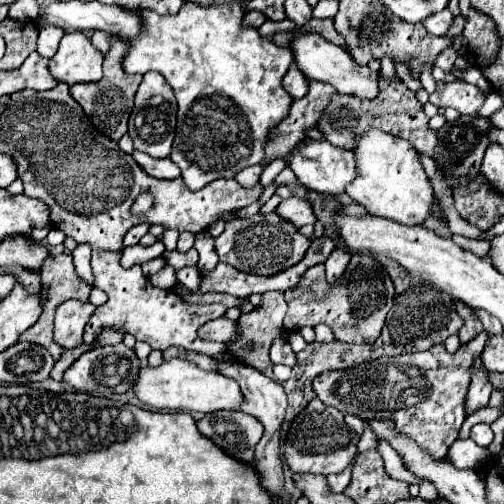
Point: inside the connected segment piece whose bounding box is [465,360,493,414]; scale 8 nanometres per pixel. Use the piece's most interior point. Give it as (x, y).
(478, 396)

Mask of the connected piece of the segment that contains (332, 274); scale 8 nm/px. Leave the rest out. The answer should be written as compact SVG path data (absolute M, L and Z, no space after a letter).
M335 248L335 250L329 254L329 258L327 258L327 262L325 262L327 282L329 282L329 284L335 284L335 282L341 278L341 274L345 272L345 268L347 268L347 264L349 264L349 258L351 258L351 254L349 254L347 250L343 250L343 248Z

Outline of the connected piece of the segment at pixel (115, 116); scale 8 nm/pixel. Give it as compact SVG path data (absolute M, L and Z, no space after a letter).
M117 40L111 46L111 50L105 54L103 78L99 82L87 82L87 84L73 84L71 86L71 96L83 106L85 114L95 124L95 128L115 142L127 132L127 120L129 120L129 114L133 108L133 96L137 92L137 86L141 84L139 74L131 76L123 70L123 58L125 58L127 50L129 50L129 44L125 44L123 40Z

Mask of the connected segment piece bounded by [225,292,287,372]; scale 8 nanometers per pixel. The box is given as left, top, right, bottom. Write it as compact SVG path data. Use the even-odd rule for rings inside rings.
M265 292L263 300L259 306L255 306L249 314L241 314L237 320L237 332L235 338L229 340L227 346L227 356L239 364L251 366L259 372L265 372L271 366L269 360L269 348L273 344L273 340L283 332L283 316L285 316L287 304L283 298L283 292Z

